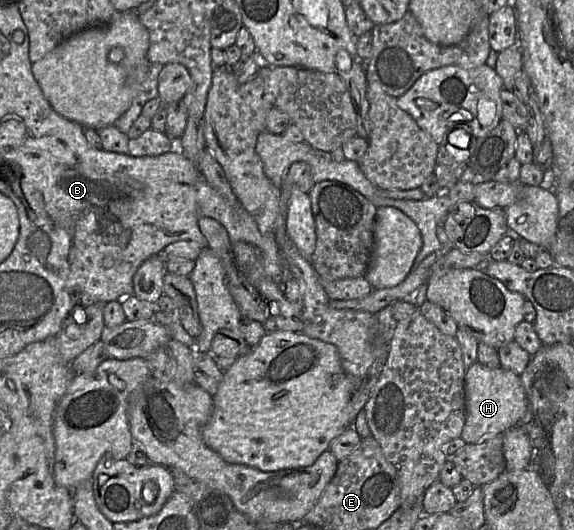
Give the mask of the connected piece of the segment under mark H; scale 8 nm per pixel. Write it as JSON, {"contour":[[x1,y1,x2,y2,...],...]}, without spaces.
{"contour":[[477,361,465,374,465,405,466,419,460,438,466,444,475,444,487,436,503,434,509,428,520,425,528,410,528,399,518,374,502,367,488,368]]}

